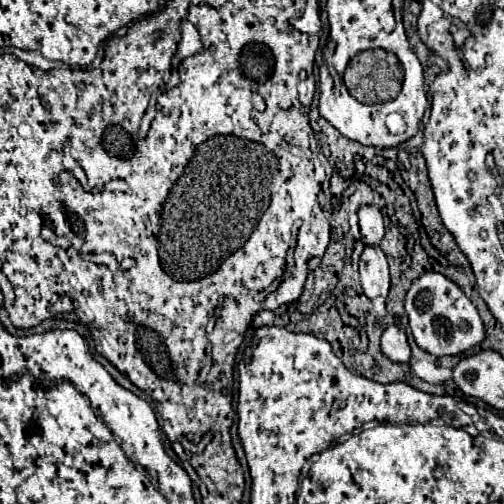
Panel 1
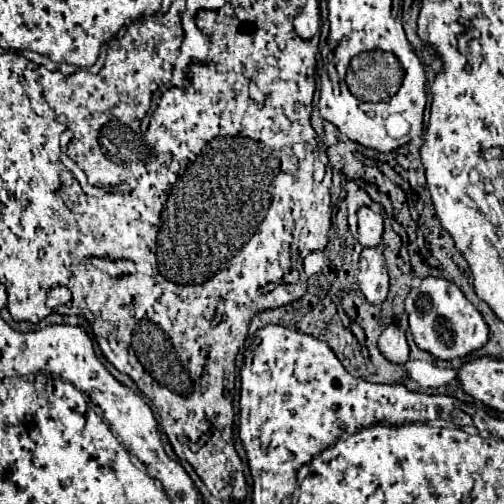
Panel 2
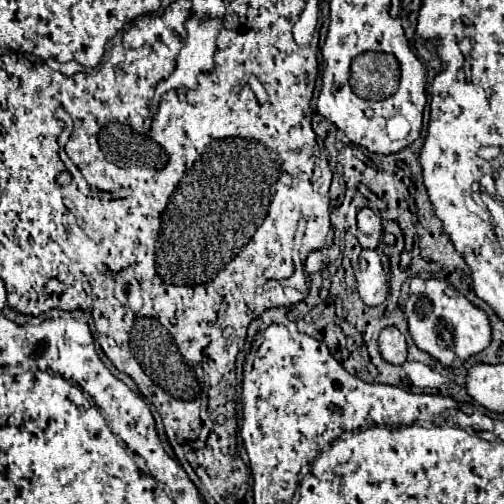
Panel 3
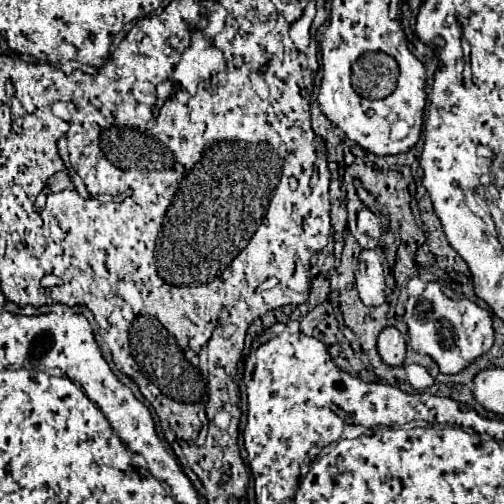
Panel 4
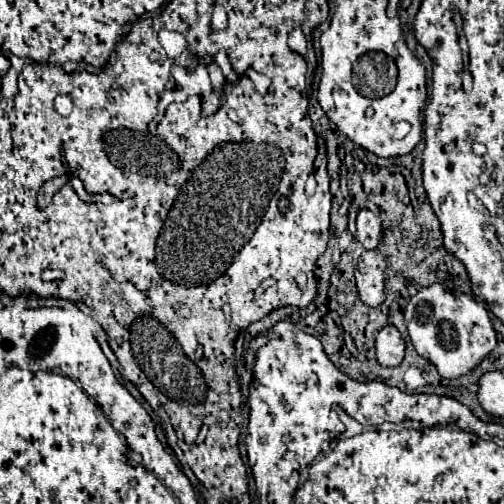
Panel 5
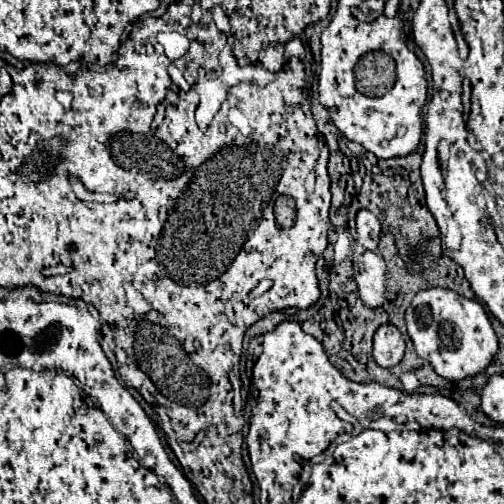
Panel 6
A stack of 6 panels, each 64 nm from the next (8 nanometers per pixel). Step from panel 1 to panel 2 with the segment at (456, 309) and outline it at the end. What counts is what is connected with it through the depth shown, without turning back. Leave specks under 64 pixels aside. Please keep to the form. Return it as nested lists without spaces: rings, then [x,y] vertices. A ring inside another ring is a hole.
[[[426,276],[418,288],[412,288],[406,298],[406,312],[410,318],[410,332],[416,346],[436,358],[462,358],[488,342],[488,326],[480,312],[454,282],[448,282],[444,278]]]

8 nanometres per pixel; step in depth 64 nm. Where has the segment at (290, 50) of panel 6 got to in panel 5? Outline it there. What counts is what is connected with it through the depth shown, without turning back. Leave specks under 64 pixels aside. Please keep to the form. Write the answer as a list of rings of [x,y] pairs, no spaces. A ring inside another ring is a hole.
[[[296,26],[292,32],[290,32],[290,38],[288,38],[288,46],[298,52],[298,54],[306,54],[306,36],[304,36],[304,30],[302,26]]]

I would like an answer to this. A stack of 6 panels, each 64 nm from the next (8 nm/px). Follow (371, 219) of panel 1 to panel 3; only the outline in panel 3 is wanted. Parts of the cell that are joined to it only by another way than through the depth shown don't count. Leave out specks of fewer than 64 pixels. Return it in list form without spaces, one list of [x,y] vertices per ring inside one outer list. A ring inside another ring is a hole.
[[[362,208],[358,212],[358,242],[362,248],[376,248],[382,238],[382,218],[374,214],[370,208]]]

